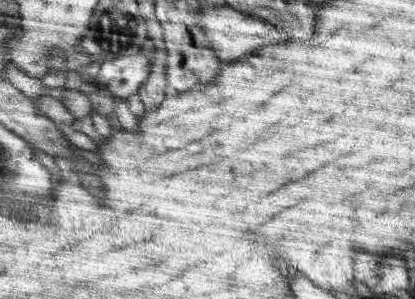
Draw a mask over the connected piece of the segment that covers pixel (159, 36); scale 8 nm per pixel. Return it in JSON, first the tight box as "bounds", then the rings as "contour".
{"bounds":[140,28,169,111],"contour":[[[151,28],[151,38],[157,42],[157,51],[152,56],[153,72],[147,82],[141,87],[140,99],[146,111],[155,111],[166,100],[165,90],[169,88],[167,71],[169,68],[169,53],[166,43],[166,32],[163,28]]]}

